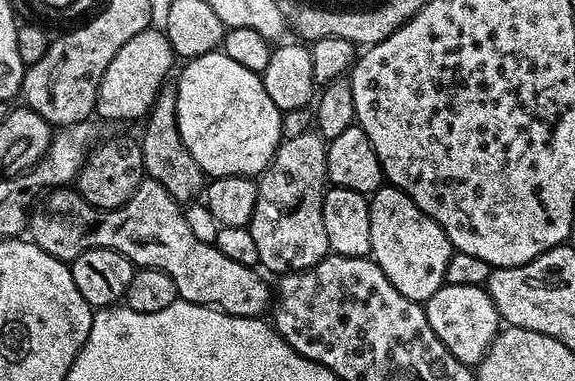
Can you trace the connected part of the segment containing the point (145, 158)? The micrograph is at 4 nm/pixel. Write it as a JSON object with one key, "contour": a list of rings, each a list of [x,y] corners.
{"contour":[[[167,83],[158,92],[158,98],[150,108],[150,112],[144,119],[141,126],[142,138],[142,167],[145,176],[149,180],[160,183],[172,199],[179,203],[194,203],[203,196],[208,184],[208,178],[203,173],[200,163],[192,159],[188,147],[184,147],[184,139],[180,139],[180,129],[178,127],[178,116],[176,115],[176,95],[178,94],[177,84]]]}

